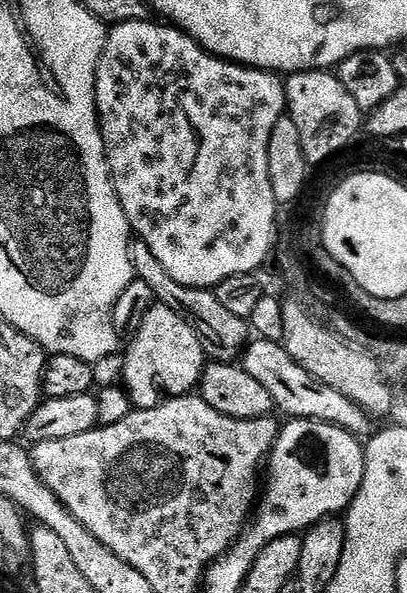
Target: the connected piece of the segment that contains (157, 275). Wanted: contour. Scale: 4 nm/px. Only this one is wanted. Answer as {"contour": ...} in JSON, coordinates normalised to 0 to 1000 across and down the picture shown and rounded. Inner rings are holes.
{"contour":[[[329,405],[314,413],[319,418],[319,438],[324,440],[324,460],[376,492],[381,508],[396,516],[418,519],[477,553],[477,560],[491,568],[501,580],[501,595],[514,605],[533,610],[577,612],[585,600],[597,599],[614,575],[614,550],[595,533],[575,533],[575,526],[563,526],[536,506],[528,487],[489,489],[474,482],[450,482],[428,472],[388,445],[388,432],[369,425],[369,418],[342,405]]]}

